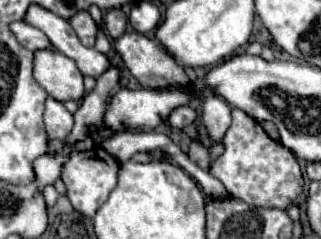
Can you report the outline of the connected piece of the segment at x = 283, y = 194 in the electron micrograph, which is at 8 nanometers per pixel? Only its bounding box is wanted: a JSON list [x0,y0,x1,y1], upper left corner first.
[209,108,303,210]

